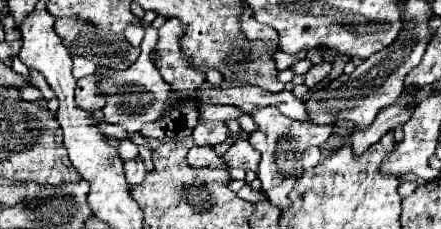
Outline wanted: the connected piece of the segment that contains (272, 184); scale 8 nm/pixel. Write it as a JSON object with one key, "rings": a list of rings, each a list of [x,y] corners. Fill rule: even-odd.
{"rings":[[[267,106],[251,112],[255,124],[259,126],[257,132],[249,136],[249,142],[253,148],[261,152],[261,162],[257,170],[257,178],[261,180],[263,192],[267,194],[269,202],[279,206],[279,210],[285,210],[289,206],[289,192],[293,190],[297,178],[303,172],[301,156],[309,146],[321,146],[333,136],[333,126],[317,126],[311,122],[297,122],[287,116],[283,116],[277,108]]]}

